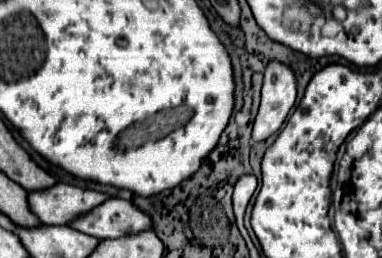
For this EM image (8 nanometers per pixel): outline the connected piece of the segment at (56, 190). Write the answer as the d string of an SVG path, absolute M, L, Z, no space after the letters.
M59 183L49 191L29 193L29 203L33 207L33 213L45 225L69 225L77 217L85 215L85 211L89 213L107 199L111 199L109 193L79 189L65 183Z

